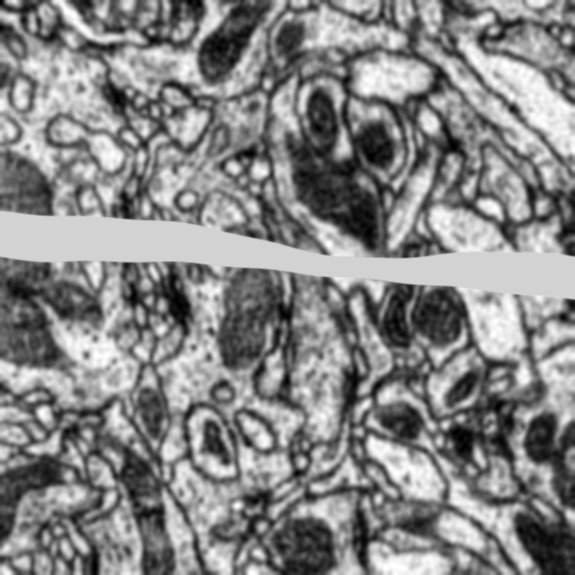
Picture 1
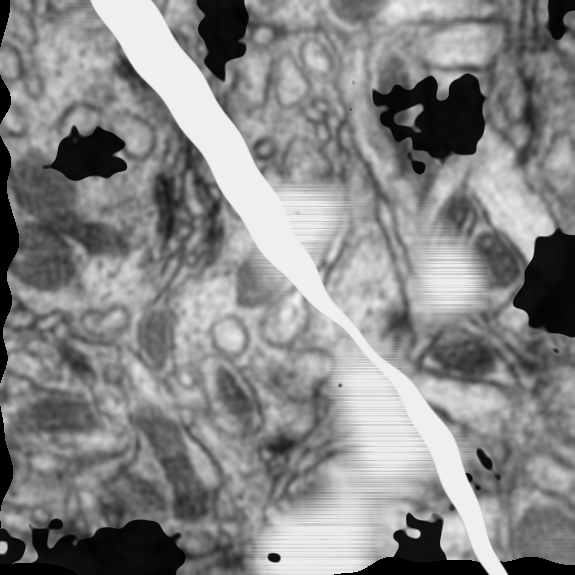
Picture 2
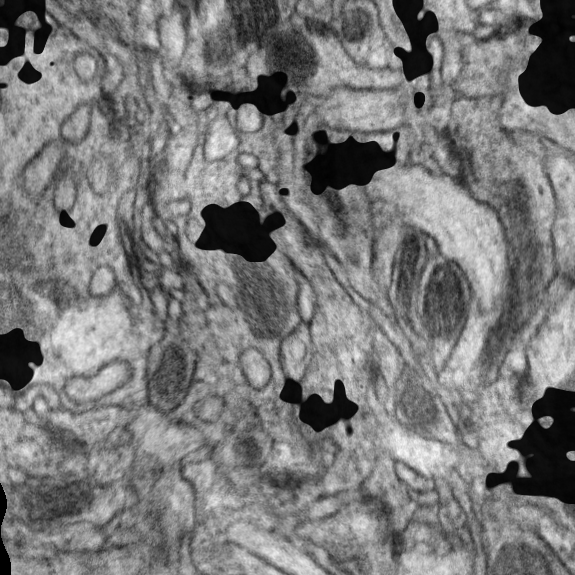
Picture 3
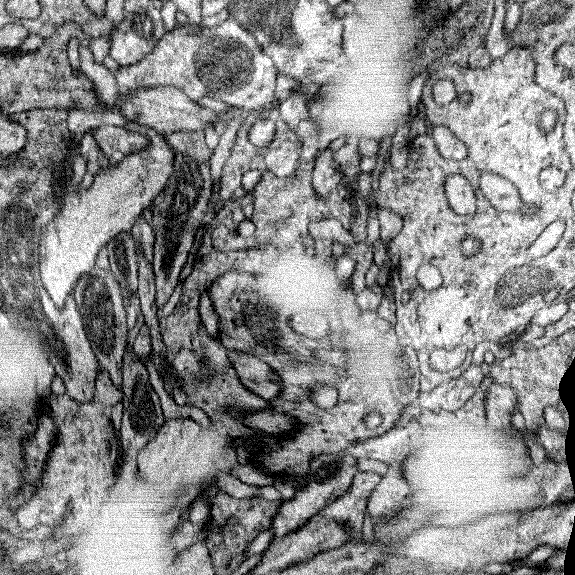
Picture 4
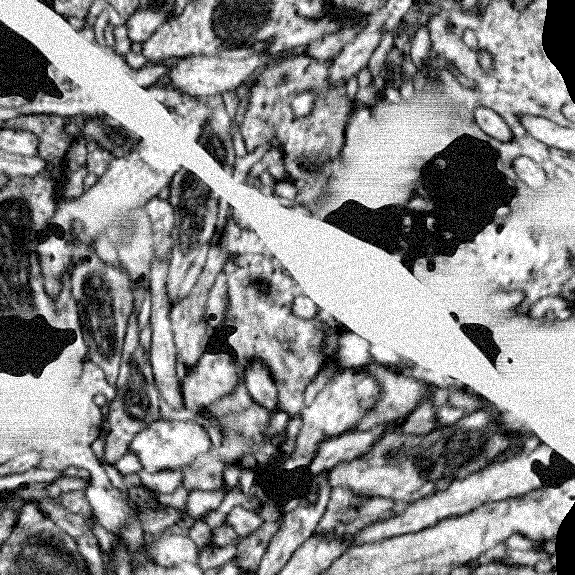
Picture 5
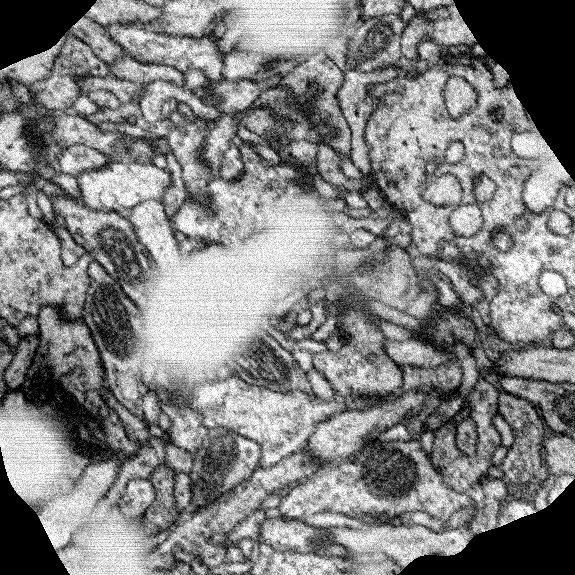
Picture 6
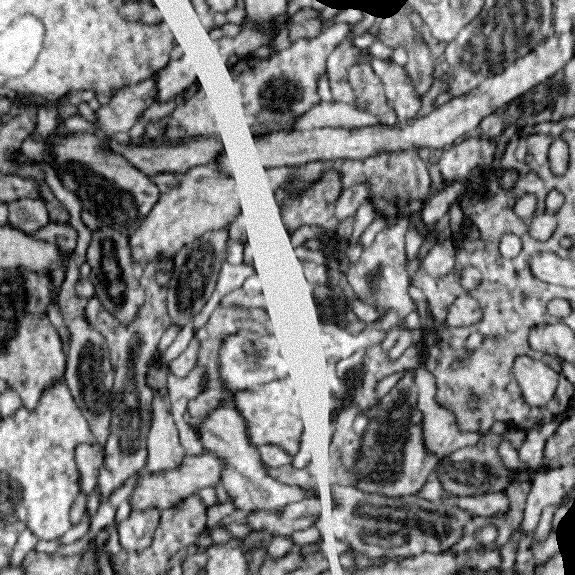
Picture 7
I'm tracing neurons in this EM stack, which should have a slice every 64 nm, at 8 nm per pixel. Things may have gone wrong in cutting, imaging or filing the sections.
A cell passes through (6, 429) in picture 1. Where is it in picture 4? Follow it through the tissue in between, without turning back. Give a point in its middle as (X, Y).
(500, 407)

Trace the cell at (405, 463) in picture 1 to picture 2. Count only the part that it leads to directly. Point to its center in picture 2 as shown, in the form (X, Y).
(480, 405)

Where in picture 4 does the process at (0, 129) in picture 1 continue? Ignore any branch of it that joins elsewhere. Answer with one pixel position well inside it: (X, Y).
(551, 180)

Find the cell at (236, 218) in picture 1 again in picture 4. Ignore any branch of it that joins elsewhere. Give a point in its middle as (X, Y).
(200, 370)

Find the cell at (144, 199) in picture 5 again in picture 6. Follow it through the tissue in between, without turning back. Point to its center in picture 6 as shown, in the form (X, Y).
(280, 423)

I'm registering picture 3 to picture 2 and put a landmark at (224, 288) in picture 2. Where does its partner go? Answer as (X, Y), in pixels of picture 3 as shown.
(232, 319)

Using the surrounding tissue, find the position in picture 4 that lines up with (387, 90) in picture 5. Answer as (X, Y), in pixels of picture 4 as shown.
(357, 156)

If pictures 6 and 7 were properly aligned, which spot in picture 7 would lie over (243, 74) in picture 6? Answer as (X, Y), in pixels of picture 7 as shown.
(346, 516)

